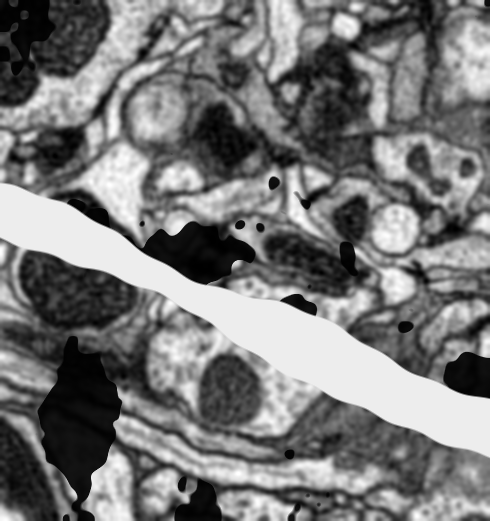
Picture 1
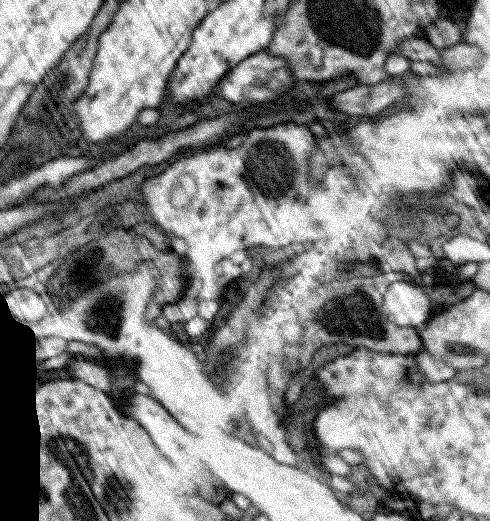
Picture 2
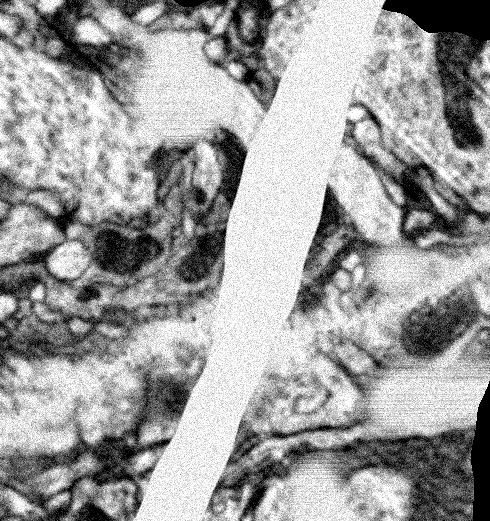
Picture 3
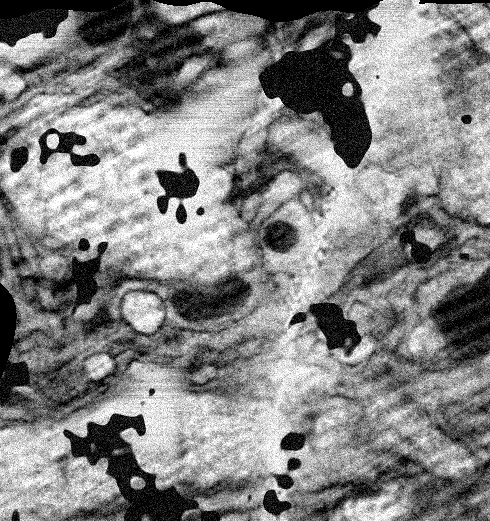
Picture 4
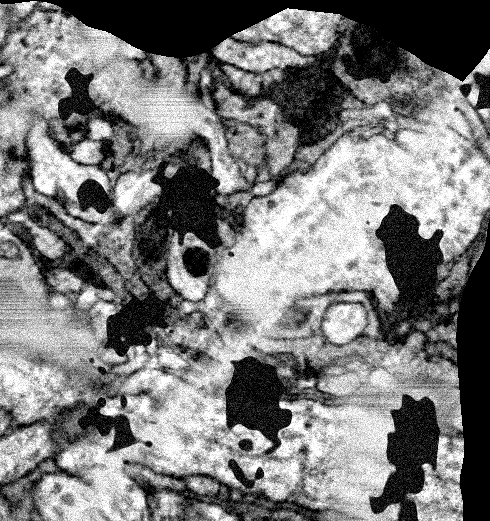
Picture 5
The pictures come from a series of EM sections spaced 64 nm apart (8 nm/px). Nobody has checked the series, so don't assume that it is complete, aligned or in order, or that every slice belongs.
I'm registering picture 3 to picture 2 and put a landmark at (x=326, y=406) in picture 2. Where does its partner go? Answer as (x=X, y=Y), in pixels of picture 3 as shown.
(x=149, y=161)

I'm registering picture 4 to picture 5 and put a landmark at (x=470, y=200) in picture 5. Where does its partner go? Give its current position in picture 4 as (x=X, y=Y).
(x=22, y=183)

